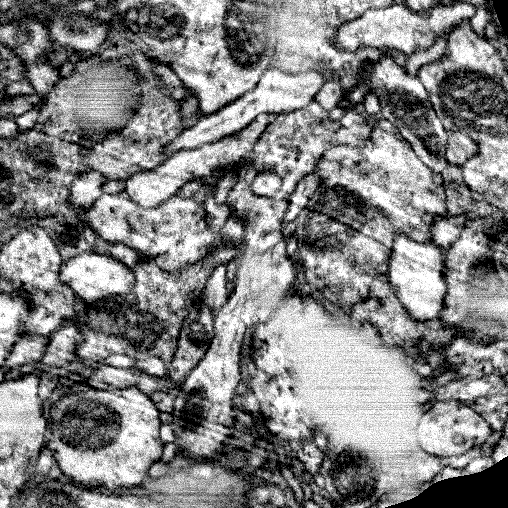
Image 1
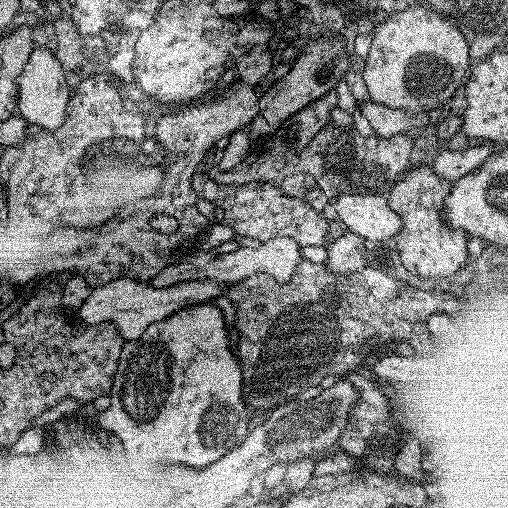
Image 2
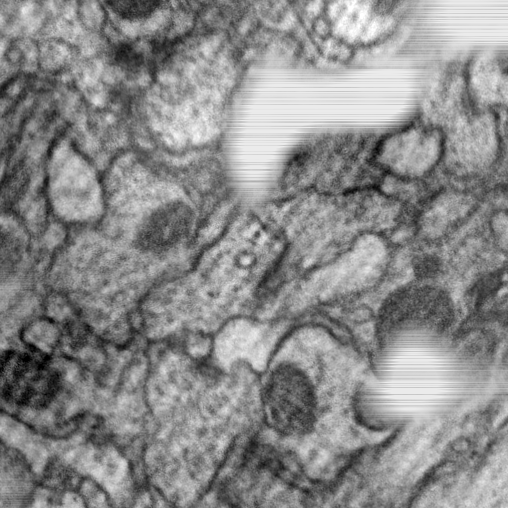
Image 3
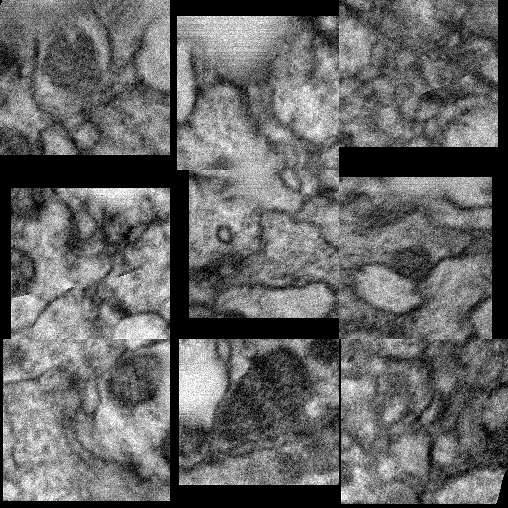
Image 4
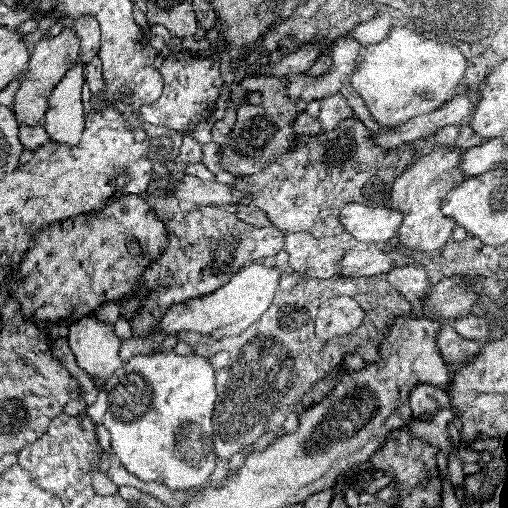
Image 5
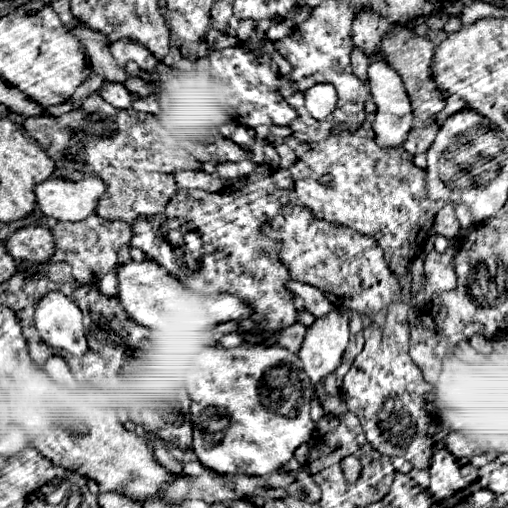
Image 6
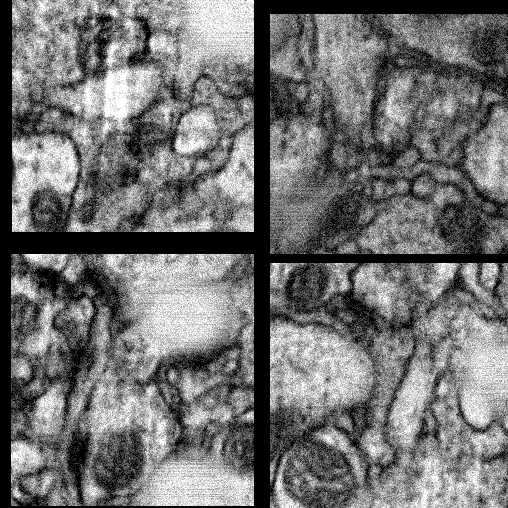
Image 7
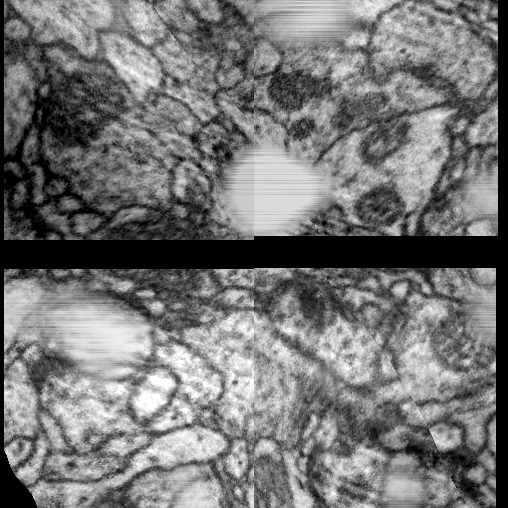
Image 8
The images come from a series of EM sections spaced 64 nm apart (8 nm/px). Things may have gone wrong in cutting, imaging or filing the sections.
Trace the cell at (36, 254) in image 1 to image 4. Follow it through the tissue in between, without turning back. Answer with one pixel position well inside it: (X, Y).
(455, 285)

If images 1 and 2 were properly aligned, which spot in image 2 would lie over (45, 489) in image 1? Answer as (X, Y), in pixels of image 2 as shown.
(486, 25)

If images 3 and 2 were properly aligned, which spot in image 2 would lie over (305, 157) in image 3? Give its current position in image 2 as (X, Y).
(264, 150)

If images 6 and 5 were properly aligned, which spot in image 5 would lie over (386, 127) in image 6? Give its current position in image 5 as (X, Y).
(70, 119)

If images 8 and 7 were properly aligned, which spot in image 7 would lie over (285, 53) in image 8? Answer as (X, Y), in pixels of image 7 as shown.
(180, 158)

